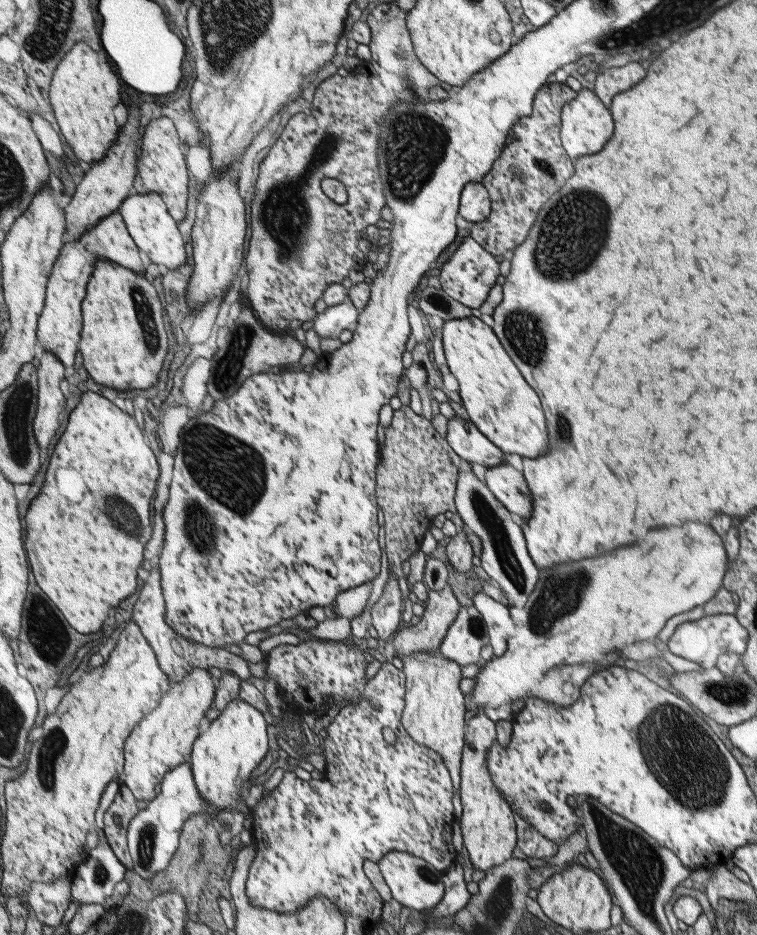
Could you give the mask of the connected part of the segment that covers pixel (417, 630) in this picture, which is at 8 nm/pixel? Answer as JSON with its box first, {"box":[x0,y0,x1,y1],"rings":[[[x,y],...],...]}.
{"box":[389,584,462,661],"rings":[[[446,584],[442,591],[429,589],[424,607],[418,626],[403,629],[392,636],[389,648],[397,652],[397,661],[402,660],[402,656],[410,656],[419,650],[437,652],[462,606],[451,586]]]}

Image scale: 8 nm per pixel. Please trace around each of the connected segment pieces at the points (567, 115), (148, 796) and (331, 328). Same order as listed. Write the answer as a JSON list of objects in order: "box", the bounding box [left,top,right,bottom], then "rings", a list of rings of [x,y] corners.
[{"box":[562,89,614,160],"rings":[[[582,89],[574,100],[566,103],[562,110],[562,141],[563,148],[572,160],[596,154],[614,133],[614,119],[610,109],[602,98],[590,89]]]},{"box":[120,668,218,803],"rings":[[[194,668],[186,680],[172,684],[162,704],[135,728],[127,740],[126,770],[120,780],[135,792],[141,803],[156,800],[168,773],[192,763],[196,741],[203,735],[200,728],[217,699],[218,689],[208,669]]]},{"box":[314,299,361,338],"rings":[[[352,299],[338,306],[329,306],[315,320],[314,329],[320,338],[340,338],[344,330],[355,331],[360,324],[361,310]]]}]

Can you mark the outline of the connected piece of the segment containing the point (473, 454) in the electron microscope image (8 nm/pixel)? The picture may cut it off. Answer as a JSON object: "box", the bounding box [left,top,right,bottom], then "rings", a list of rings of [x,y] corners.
{"box":[446,415,505,467],"rings":[[[458,415],[449,419],[446,439],[451,447],[458,453],[458,456],[464,457],[464,462],[481,464],[485,467],[493,467],[505,462],[505,452],[502,452],[491,440],[488,440],[470,419],[464,420]]]}

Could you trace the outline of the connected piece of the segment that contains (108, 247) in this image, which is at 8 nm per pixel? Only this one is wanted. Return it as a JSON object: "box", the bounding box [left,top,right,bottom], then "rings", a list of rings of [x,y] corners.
{"box":[39,211,148,368],"rings":[[[120,211],[102,219],[82,238],[71,239],[71,242],[67,244],[67,249],[65,247],[63,250],[55,266],[51,283],[48,285],[47,307],[40,319],[39,338],[41,344],[60,358],[67,368],[76,366],[76,360],[80,354],[85,327],[82,305],[88,296],[96,262],[100,259],[110,259],[137,273],[146,272],[148,261],[142,256],[142,249],[132,236],[125,216]]]}

